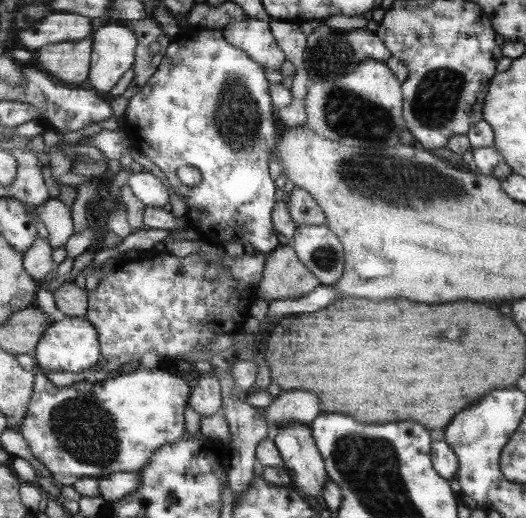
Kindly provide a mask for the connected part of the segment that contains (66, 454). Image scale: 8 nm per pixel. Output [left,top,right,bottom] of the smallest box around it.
[23,365,191,486]

